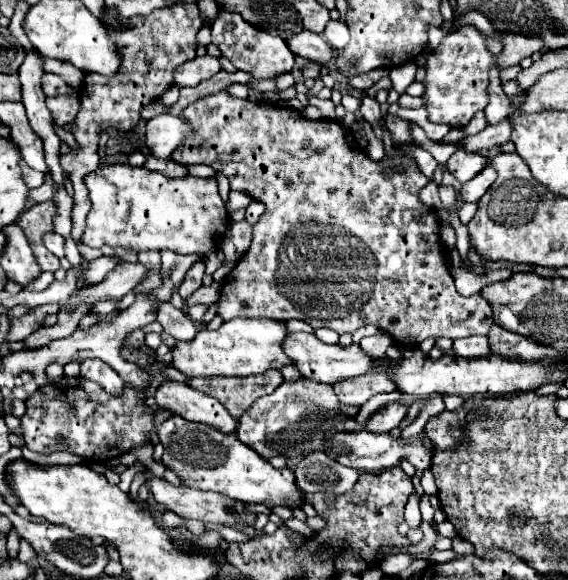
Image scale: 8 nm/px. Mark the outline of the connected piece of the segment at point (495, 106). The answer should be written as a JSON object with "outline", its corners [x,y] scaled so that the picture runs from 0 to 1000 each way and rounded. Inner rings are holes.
{"outline":[[[868,117],[861,124],[864,131],[864,141],[861,141],[861,179],[854,186],[854,200],[857,200],[857,214],[861,217],[871,217],[886,207],[896,203],[900,197],[900,172],[889,166],[889,159],[882,155],[882,141],[879,141],[879,121]]]}

